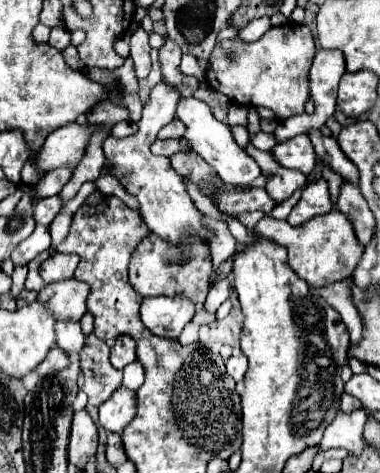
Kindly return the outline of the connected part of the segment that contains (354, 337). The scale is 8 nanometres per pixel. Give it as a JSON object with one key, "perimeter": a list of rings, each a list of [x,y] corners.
{"perimeter":[[[346,279],[340,283],[330,283],[326,287],[318,287],[316,295],[324,297],[332,307],[336,307],[336,311],[342,315],[342,321],[348,327],[350,341],[358,343],[360,333],[362,333],[362,323],[360,323],[360,315],[358,315],[356,307],[352,305],[350,287],[352,287],[352,279]]]}

